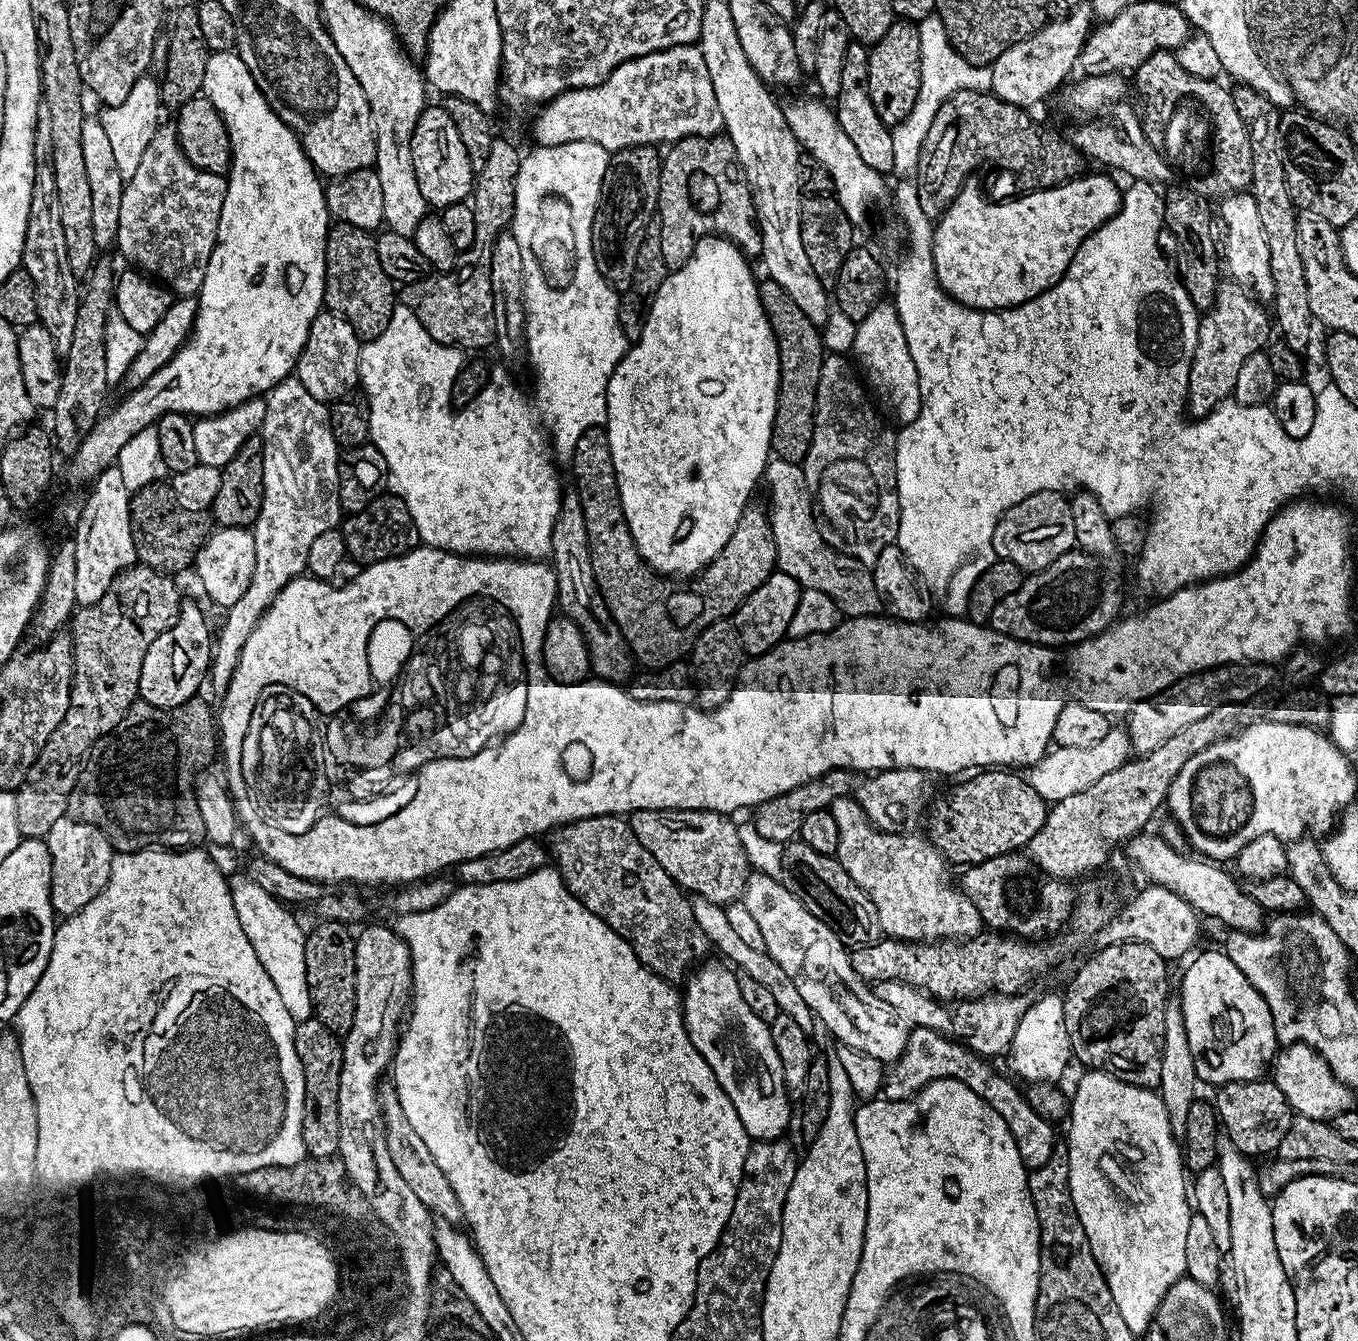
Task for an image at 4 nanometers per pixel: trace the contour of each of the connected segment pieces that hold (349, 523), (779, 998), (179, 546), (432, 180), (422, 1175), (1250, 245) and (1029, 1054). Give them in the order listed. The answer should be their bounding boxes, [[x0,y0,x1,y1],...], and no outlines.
[[342,494,421,565],[692,898,814,1033],[130,483,209,574],[412,106,474,210],[379,1082,464,1225],[1218,191,1274,301],[1006,995,1073,1082]]

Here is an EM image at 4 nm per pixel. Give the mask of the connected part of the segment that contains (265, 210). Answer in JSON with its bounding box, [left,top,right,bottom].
[68,50,330,482]

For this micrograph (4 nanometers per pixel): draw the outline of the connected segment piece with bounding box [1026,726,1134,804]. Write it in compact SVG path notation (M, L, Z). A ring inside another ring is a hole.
M1113 726L1106 737L1096 742L1094 746L1083 749L1073 747L1055 747L1047 751L1038 763L1031 765L1027 771L1028 784L1047 803L1056 803L1062 798L1072 796L1086 790L1108 772L1117 770L1131 759L1134 749L1127 729L1122 726Z

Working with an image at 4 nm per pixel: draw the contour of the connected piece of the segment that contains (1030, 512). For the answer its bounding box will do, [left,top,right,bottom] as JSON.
[992,492,1076,574]

